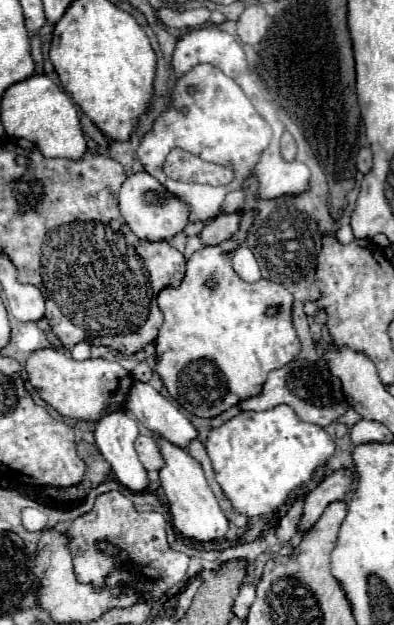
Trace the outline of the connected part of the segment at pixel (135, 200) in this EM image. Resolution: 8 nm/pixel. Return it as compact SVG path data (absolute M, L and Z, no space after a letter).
M147 172L129 174L119 190L119 208L129 224L129 228L139 236L147 240L167 240L175 234L179 234L187 226L187 206L183 200L171 196L163 186Z

